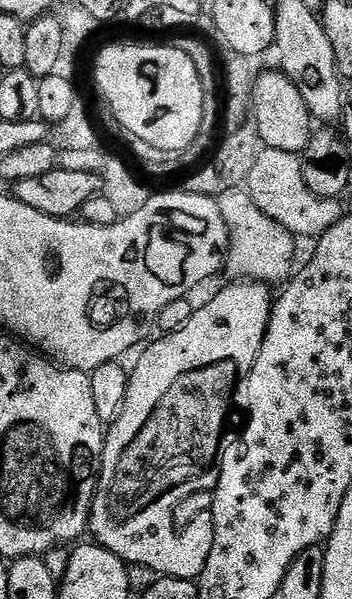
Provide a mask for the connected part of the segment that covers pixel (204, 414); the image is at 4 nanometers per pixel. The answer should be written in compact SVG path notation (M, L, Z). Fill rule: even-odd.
M239 281L231 285L223 288L210 303L202 307L200 304L194 310L191 321L187 321L180 331L162 334L162 339L154 338L140 352L141 360L129 371L127 401L105 437L88 534L127 565L147 565L147 569L155 569L159 577L167 579L200 580L207 557L211 557L211 545L215 545L212 514L199 516L181 532L177 532L173 524L173 514L184 499L201 495L204 491L205 494L212 492L217 486L229 406L234 406L239 380L251 373L251 365L255 365L255 357L259 357L273 313L275 295L264 284Z

